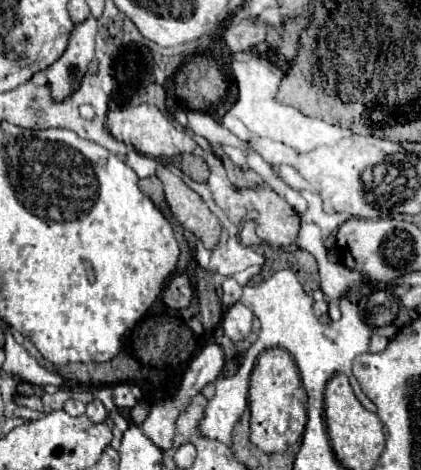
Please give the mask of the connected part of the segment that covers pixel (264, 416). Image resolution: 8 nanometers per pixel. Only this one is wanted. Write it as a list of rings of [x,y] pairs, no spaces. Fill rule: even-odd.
[[[270,348],[270,350],[264,350],[264,352],[262,352],[262,354],[260,354],[260,358],[258,358],[258,362],[256,362],[256,366],[254,366],[254,370],[252,370],[252,378],[250,378],[250,386],[249,386],[249,390],[248,390],[248,402],[249,402],[249,409],[250,409],[250,414],[251,414],[250,415],[250,440],[252,440],[252,444],[256,444],[256,446],[258,446],[258,448],[260,448],[260,450],[262,450],[262,452],[264,452],[264,454],[274,454],[274,452],[284,452],[284,450],[286,450],[286,448],[288,448],[288,446],[290,446],[290,444],[294,444],[294,442],[296,442],[296,440],[298,440],[298,438],[301,438],[301,436],[304,432],[306,422],[307,422],[307,413],[306,413],[307,395],[306,395],[304,388],[302,388],[302,382],[300,380],[296,362],[294,362],[294,360],[292,360],[292,356],[290,356],[290,354],[288,354],[288,352],[286,352],[286,350],[282,350],[282,348]],[[290,376],[294,376],[294,392],[292,392],[292,388],[290,388],[290,386],[292,386],[292,384],[290,384],[290,382],[292,382],[292,378],[290,378]]]

